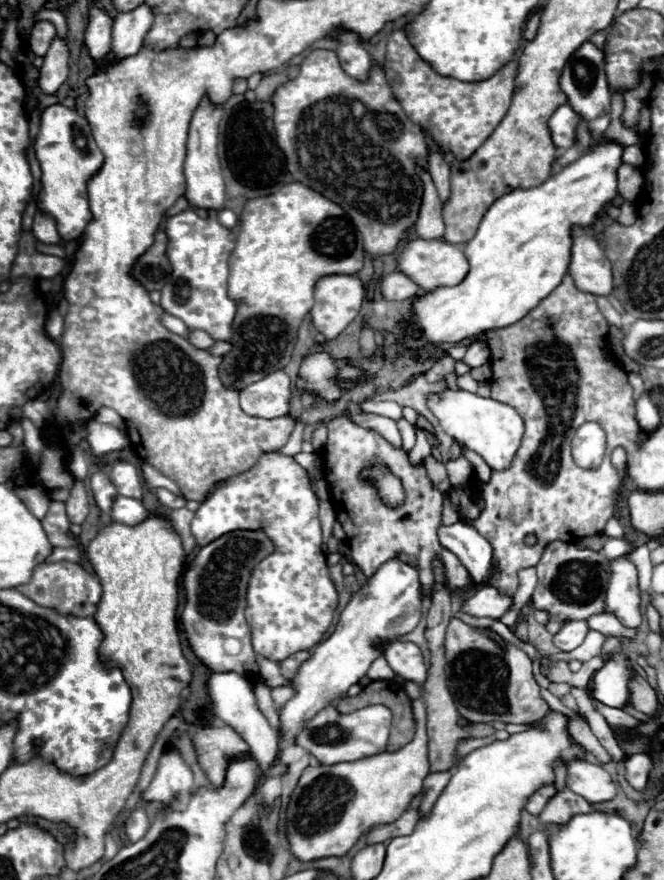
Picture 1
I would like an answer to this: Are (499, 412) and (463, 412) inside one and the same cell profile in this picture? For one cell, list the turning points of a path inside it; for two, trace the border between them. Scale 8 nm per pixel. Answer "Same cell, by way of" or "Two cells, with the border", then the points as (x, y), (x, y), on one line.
Same cell, by way of (466, 409)

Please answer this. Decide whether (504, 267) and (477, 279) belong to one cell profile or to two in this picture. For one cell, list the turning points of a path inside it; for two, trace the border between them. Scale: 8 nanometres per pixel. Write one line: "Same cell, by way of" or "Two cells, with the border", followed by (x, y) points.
Same cell, by way of (490, 270)

